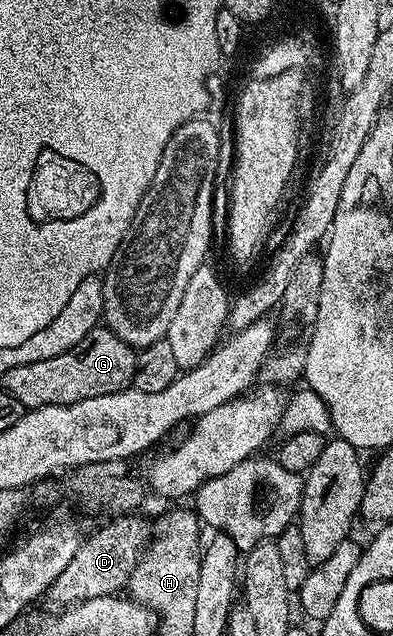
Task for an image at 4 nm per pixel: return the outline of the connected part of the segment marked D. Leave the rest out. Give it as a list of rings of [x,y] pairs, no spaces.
[[[118,515],[107,523],[103,529],[87,536],[78,546],[76,555],[72,555],[72,563],[56,575],[56,583],[48,587],[45,600],[57,607],[74,607],[77,601],[94,601],[97,597],[108,597],[127,588],[130,573],[138,565],[138,560],[148,544],[152,529],[149,524],[138,518],[138,515]]]

